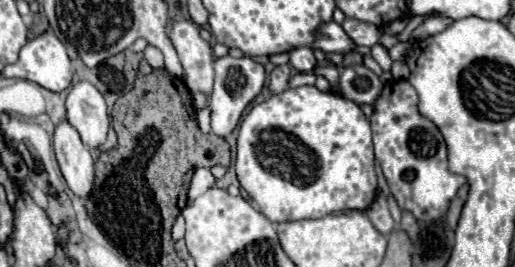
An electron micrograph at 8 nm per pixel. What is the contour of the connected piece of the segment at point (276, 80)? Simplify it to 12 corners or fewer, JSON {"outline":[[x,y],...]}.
{"outline":[[288,65],[276,67],[270,75],[270,93],[286,91],[290,79]]}

